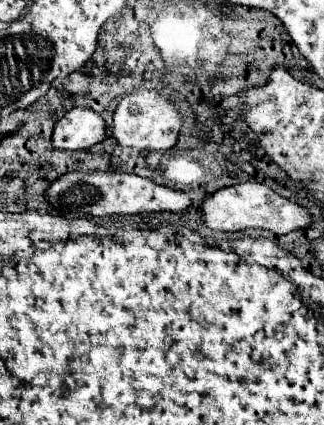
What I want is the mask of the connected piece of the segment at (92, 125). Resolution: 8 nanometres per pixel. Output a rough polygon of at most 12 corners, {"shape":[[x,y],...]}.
{"shape":[[70,109],[54,127],[56,149],[90,149],[106,137],[100,113]]}

